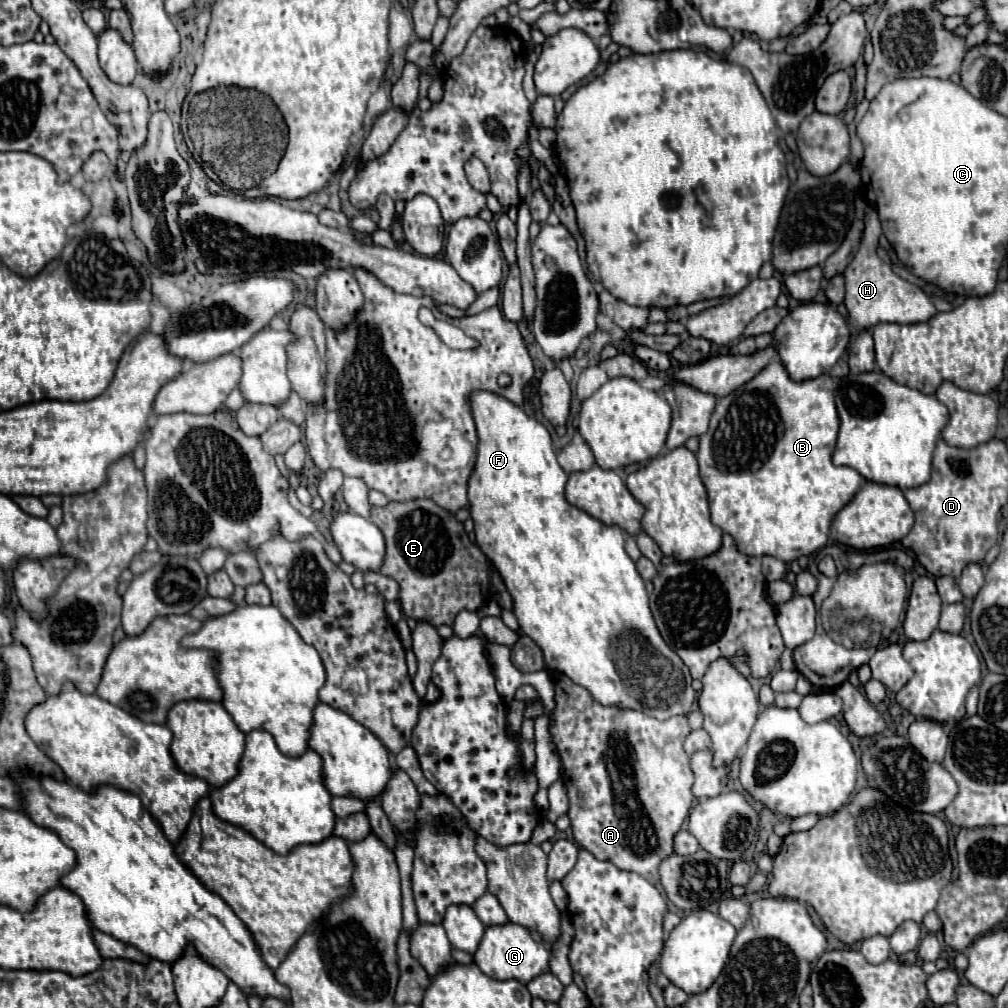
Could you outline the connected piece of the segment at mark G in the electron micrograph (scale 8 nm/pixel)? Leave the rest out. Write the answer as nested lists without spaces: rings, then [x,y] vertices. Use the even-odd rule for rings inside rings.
[[[513,922],[487,926],[485,934],[479,942],[479,948],[473,954],[473,960],[475,960],[475,964],[479,966],[479,970],[483,974],[487,974],[495,980],[515,978],[523,984],[527,984],[531,978],[535,978],[535,976],[549,970],[549,950],[545,948],[545,944],[535,942],[525,926],[513,924]]]

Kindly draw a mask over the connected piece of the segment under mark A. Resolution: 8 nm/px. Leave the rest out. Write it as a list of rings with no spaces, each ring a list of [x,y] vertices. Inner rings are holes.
[[[559,674],[555,684],[555,708],[551,710],[551,738],[563,764],[563,782],[569,794],[569,820],[575,840],[597,860],[609,860],[621,870],[631,870],[647,882],[659,882],[657,866],[673,854],[673,836],[689,816],[693,794],[693,774],[683,740],[691,732],[687,716],[657,720],[641,710],[603,706],[583,686]]]

